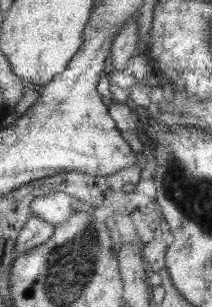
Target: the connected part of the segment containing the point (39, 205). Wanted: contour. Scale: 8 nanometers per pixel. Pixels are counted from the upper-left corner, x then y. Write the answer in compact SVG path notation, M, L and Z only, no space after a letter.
M51 192L33 198L29 210L35 217L55 226L65 222L65 219L73 213L71 200L72 197L65 192Z

